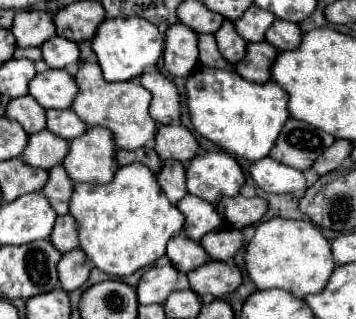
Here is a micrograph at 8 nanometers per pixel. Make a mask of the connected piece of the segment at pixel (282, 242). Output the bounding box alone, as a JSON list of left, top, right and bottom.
[245,218,337,298]

